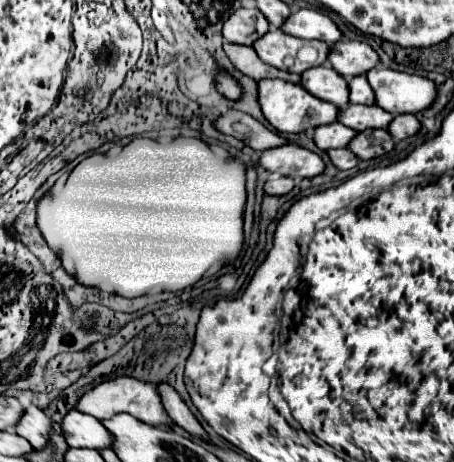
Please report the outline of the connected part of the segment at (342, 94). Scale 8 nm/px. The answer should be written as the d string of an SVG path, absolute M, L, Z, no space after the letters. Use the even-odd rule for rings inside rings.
M317 66L305 70L301 74L301 86L313 96L331 102L339 108L345 108L349 104L347 80L341 74L337 74L331 66Z

